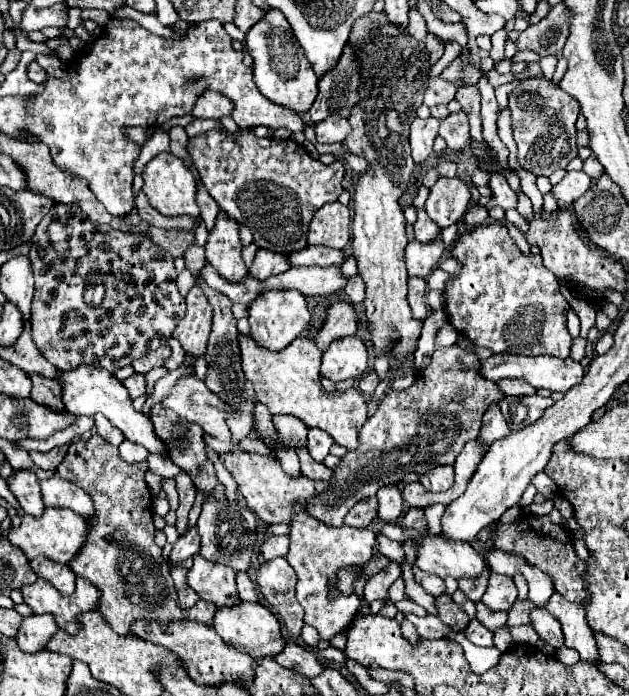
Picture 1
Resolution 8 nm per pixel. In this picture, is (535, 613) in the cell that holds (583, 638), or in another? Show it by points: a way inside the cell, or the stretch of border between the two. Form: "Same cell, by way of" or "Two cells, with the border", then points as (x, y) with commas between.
Two cells, with the border (546, 607), (546, 610), (548, 610), (550, 614), (553, 614), (556, 618), (558, 618), (560, 624), (562, 625), (564, 635), (564, 647)

